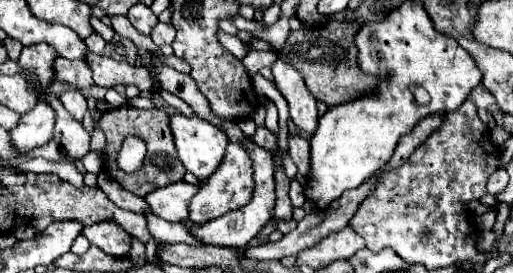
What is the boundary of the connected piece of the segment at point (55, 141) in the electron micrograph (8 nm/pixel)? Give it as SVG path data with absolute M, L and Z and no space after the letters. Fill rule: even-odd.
M46 95L46 101L56 109L54 137L46 145L36 147L36 149L28 151L28 155L20 157L20 163L26 163L28 159L34 159L34 157L44 157L52 163L58 163L64 157L82 159L90 151L88 131L82 127L82 123L78 123L74 117L70 117L70 113L62 107L58 97ZM62 149L64 149L64 153L62 153Z

